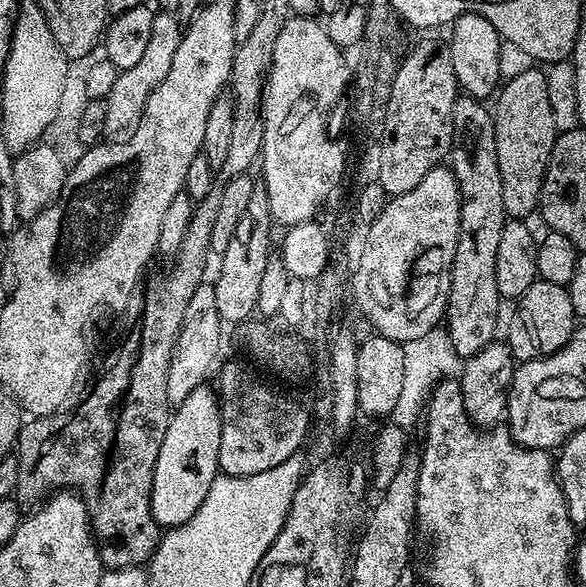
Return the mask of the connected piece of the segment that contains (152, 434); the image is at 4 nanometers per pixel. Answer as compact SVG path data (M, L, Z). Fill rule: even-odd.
M122 342L115 346L114 355L106 359L106 372L99 377L90 396L75 409L74 416L67 423L59 426L57 433L46 435L36 465L28 473L26 481L18 481L16 492L23 504L37 504L51 493L63 489L87 493L102 483L98 491L98 512L95 510L92 515L92 530L101 540L102 565L106 569L149 564L160 538L158 522L152 517L150 498L156 457L160 457L160 445L164 445L164 433L168 429L162 421L164 395L168 395L168 365L164 365L162 383L156 375L134 373L130 383L132 387L126 387L130 389L126 409L116 417L106 411L106 403L122 391L122 383L126 383L126 367L130 367L130 355L134 355L134 347L126 347ZM114 423L118 423L116 445L119 453L106 471L106 458L114 443Z

